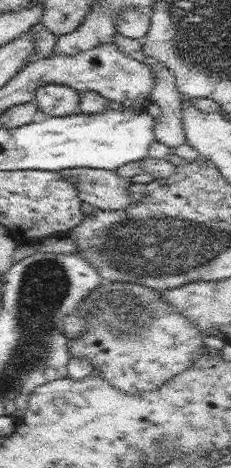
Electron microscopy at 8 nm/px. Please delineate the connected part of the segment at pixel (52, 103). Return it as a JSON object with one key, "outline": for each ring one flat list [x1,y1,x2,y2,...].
{"outline":[[44,84,37,88,34,102,37,108,51,117,66,117,79,109,81,94,64,84]]}

